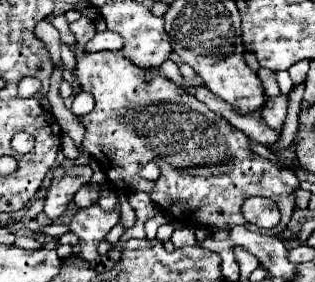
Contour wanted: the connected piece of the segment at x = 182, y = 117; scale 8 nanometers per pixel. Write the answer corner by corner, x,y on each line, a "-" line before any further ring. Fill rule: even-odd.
71,47
77,57
77,69
75,75
79,79
79,85
83,91
93,93
95,97
95,109
81,119
85,125
85,139
83,147
85,151
99,161
101,169
105,169
105,175
109,183
117,189
127,191
145,191
151,201
169,213
173,219
183,221
183,225
203,225
209,229
223,227
223,225
245,225
251,231
259,231
257,225
251,225
245,221
241,213
241,203
251,195
269,197
277,203
281,209
281,223
273,229
263,229
265,235
279,235
283,229
287,229
287,223
295,209
293,191
299,187
299,181
295,173
291,173
287,167
279,167
259,155
255,155
249,147
249,137
243,135
243,131
231,127
227,119
211,113
205,103
199,103
193,95
181,91
175,83
171,83
167,77
157,75
153,79
145,79
145,71
135,67
129,59
125,59
121,53
85,53
83,49
-
155,161
161,169
161,175
157,181
145,181
139,177
139,167

